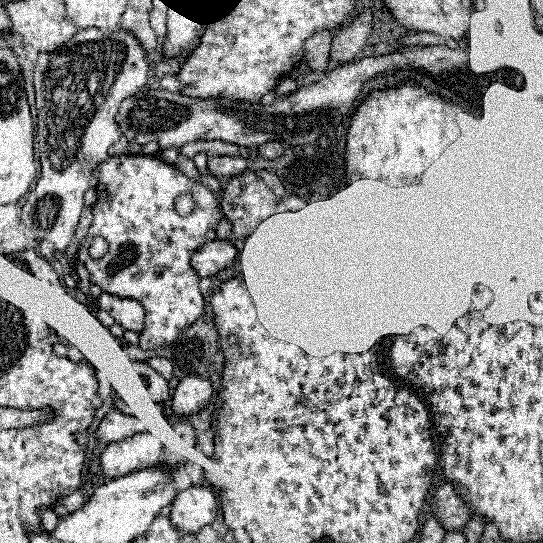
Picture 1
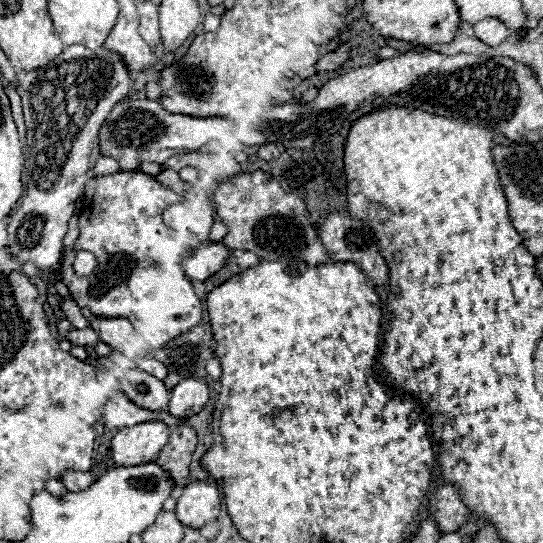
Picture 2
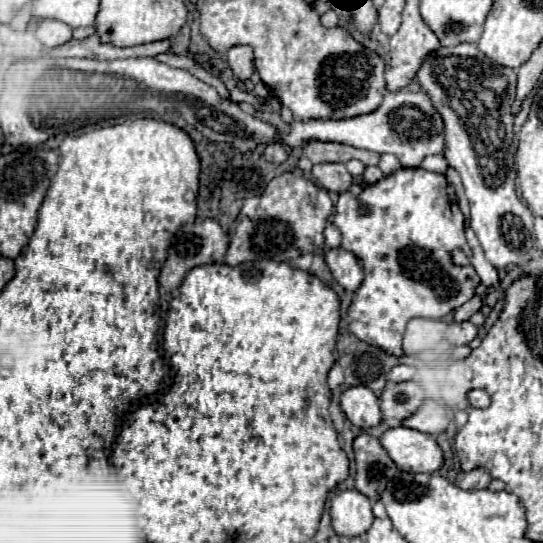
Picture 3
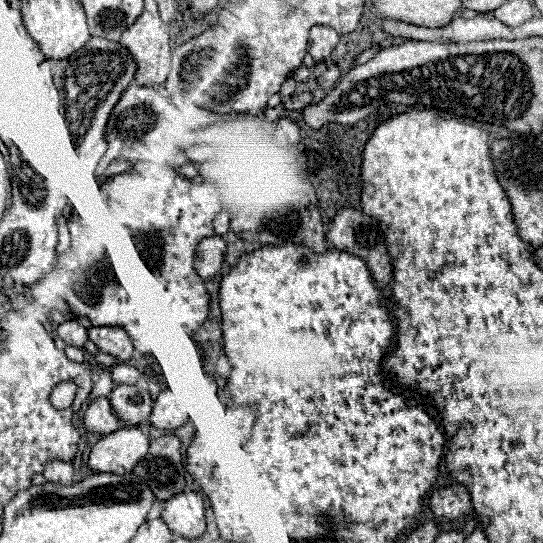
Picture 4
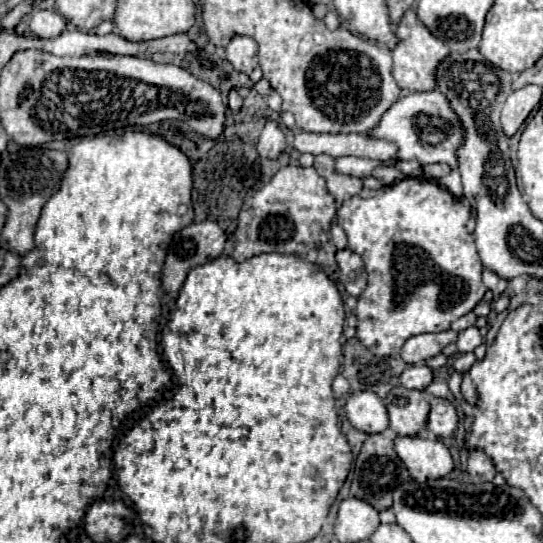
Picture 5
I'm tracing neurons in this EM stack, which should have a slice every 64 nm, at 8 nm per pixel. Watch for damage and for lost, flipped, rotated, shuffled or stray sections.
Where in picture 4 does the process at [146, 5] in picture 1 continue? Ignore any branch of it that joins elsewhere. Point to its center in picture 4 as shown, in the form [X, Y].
[149, 42]

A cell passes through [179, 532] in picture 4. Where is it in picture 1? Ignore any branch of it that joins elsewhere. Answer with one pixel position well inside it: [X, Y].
[195, 507]

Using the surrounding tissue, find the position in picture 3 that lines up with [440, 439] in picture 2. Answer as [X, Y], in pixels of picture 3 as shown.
[106, 444]

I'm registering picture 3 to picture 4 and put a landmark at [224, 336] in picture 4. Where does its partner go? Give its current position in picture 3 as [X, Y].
[337, 351]

